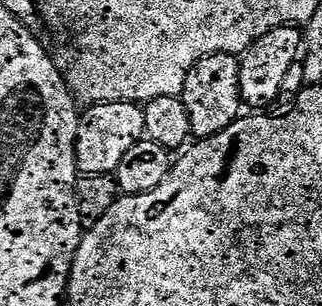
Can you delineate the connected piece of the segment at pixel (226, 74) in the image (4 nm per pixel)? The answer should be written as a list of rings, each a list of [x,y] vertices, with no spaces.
[[[221,52],[206,56],[188,74],[181,94],[182,105],[190,115],[190,134],[198,140],[207,140],[216,132],[223,132],[233,120],[239,119],[244,105],[240,94],[240,63],[237,55]]]

